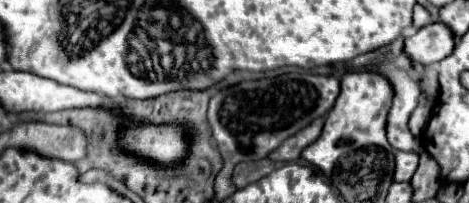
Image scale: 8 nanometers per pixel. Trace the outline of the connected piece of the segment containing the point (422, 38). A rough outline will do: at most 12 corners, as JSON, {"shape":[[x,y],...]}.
{"shape":[[437,22],[407,36],[411,66],[429,66],[453,52],[453,34]]}

